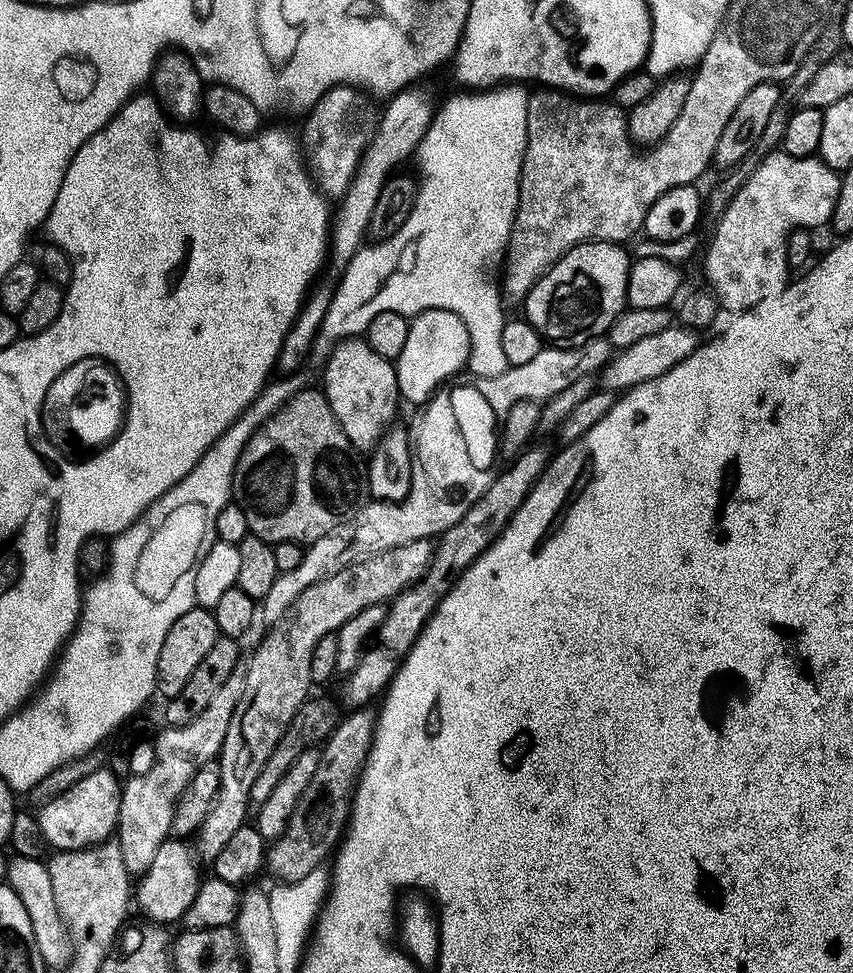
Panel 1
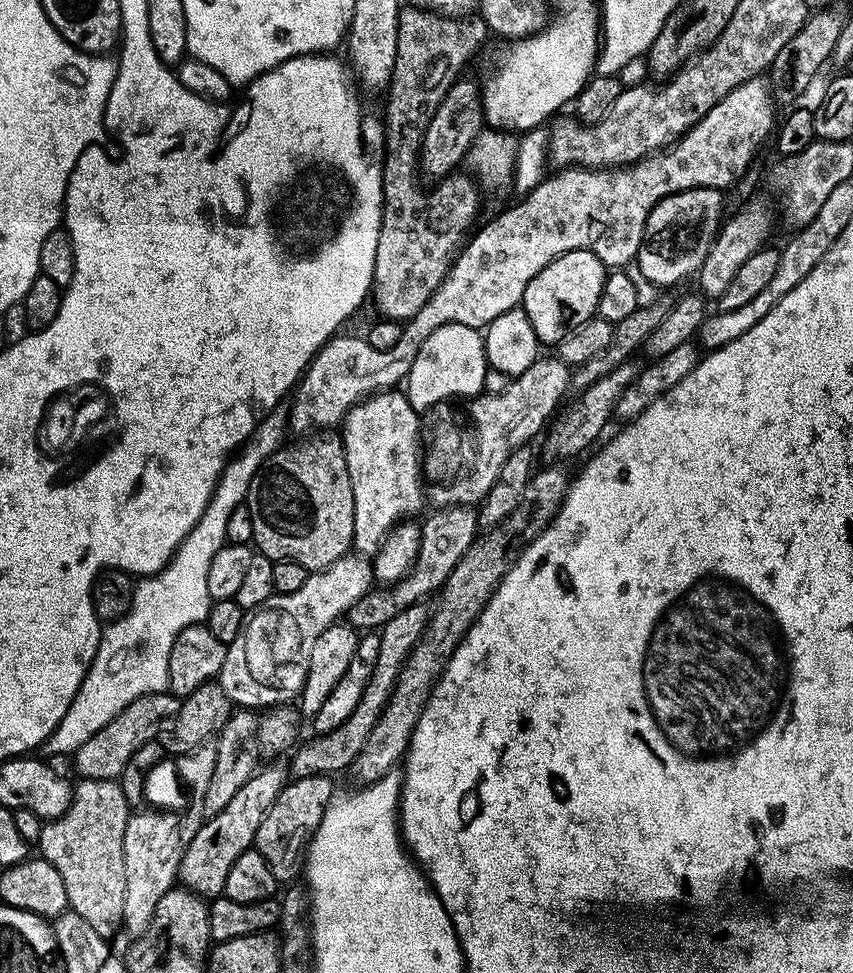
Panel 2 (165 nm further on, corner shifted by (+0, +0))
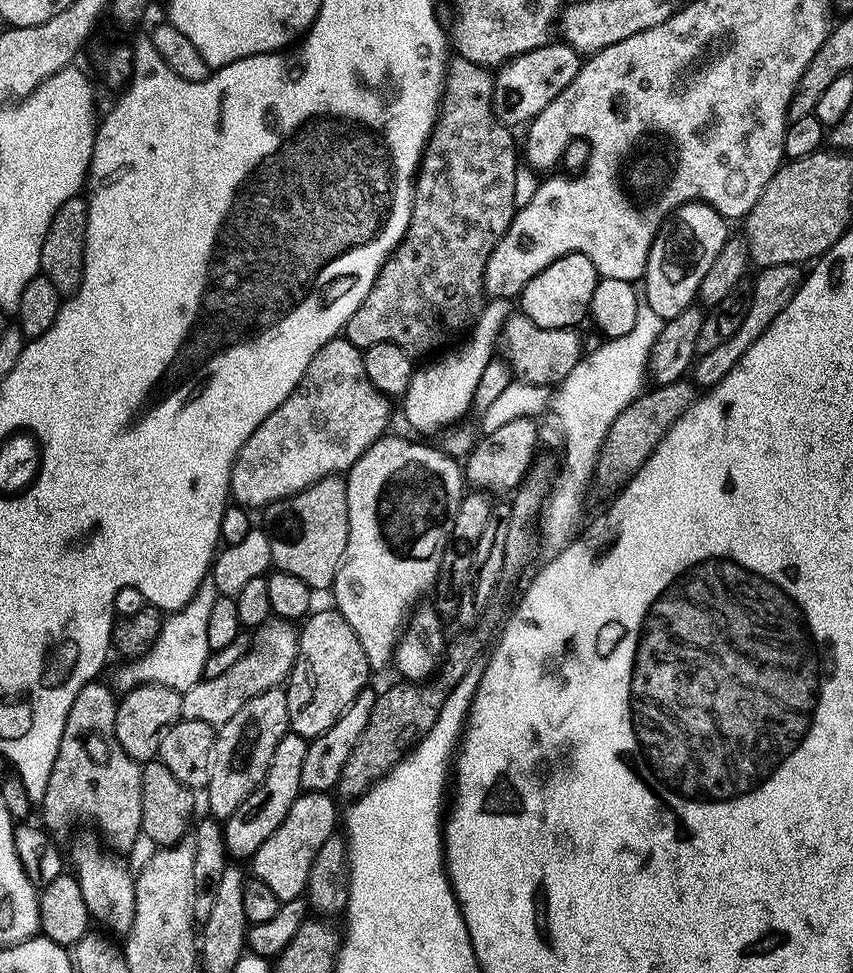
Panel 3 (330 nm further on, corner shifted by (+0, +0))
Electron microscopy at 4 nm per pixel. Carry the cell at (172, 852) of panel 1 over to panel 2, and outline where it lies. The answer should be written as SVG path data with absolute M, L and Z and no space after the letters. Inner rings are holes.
M272 762L269 768L261 767L230 798L230 806L226 806L217 816L207 817L201 823L200 828L194 834L191 842L184 847L184 857L180 862L179 883L188 888L191 892L205 898L216 898L223 893L226 886L226 874L230 874L230 866L234 866L234 861L238 854L242 854L247 848L253 847L256 831L266 810L278 798L278 794L288 783L290 772L287 767L284 768L280 762Z

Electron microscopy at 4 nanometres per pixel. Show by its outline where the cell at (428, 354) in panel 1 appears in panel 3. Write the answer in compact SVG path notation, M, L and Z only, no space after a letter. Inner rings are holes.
M489 299L461 348L453 347L448 350L453 352L445 351L443 353L445 356L441 360L436 360L425 368L417 367L413 371L410 386L402 397L404 416L408 419L410 427L417 428L420 432L432 432L435 428L447 429L460 422L455 420L462 419L466 414L469 415L474 390L478 390L478 381L482 379L482 370L486 370L486 366L494 358L492 350L495 346L497 349L504 323L508 321L509 316L513 315L513 312L514 304L511 299Z

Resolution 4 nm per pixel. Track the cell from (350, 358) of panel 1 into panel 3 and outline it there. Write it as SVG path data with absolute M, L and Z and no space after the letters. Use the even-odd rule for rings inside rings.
M385 434L371 444L366 450L366 454L362 454L362 458L358 458L358 462L354 462L354 466L348 469L346 479L346 502L348 503L348 541L346 542L346 554L342 566L336 575L336 581L332 583L331 595L336 595L334 607L340 612L346 622L350 622L350 626L354 630L354 634L358 634L358 638L362 642L362 650L366 650L366 658L368 659L369 669L384 668L393 663L396 654L396 643L400 641L400 634L404 630L405 623L417 603L425 599L424 596L433 591L438 578L438 570L442 566L442 554L446 550L446 546L450 542L450 530L454 530L454 518L458 518L458 506L462 502L466 491L466 477L461 464L457 457L449 456L447 452L439 447L431 448L428 444L411 444L408 440L403 440L400 436L392 436L393 434Z

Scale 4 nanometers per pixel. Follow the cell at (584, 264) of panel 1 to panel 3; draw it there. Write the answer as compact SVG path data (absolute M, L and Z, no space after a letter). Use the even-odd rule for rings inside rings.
M570 253L550 262L536 274L518 295L518 308L539 328L571 328L588 316L590 298L594 298L594 286L598 273L594 262L582 253Z

